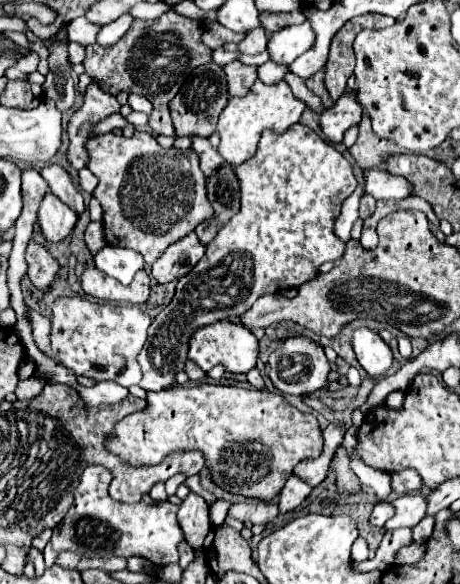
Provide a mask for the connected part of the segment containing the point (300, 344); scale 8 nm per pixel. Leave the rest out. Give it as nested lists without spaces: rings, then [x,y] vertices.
[[[296,335],[296,337],[284,339],[280,343],[280,347],[270,353],[268,365],[270,365],[268,377],[272,379],[274,387],[280,389],[282,393],[304,395],[304,393],[318,393],[318,391],[328,387],[330,363],[328,363],[328,359],[324,355],[324,347],[318,341],[314,341],[314,339],[306,337],[306,335]]]

